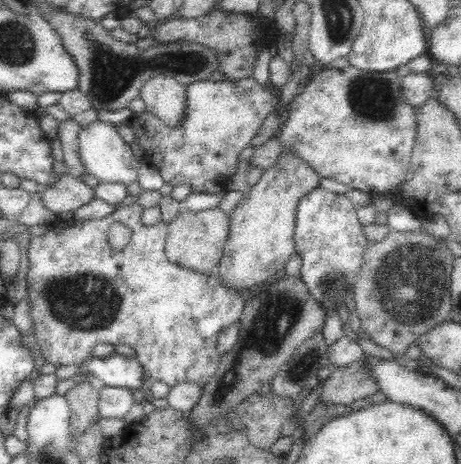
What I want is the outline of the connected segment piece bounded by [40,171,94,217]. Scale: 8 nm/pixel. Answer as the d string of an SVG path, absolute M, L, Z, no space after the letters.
M63 171L58 180L40 194L42 204L59 217L88 204L94 198L94 188Z

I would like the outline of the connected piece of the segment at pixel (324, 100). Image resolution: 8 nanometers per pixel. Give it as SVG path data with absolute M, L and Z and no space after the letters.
M352 65L344 66L341 70L326 66L325 69L314 73L308 80L304 82L301 92L292 100L290 108L288 108L288 119L284 122L284 126L277 131L276 136L280 139L283 149L292 149L298 151L298 155L318 173L321 177L332 178L346 184L349 189L356 188L370 195L382 194L386 191L395 189L407 175L407 170L410 164L411 152L414 146L417 129L417 107L410 106L404 99L401 93L401 77L395 70L391 71L364 71Z

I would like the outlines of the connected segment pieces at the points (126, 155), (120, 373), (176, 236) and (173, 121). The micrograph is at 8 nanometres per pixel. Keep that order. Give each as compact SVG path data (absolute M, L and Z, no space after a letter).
M106 121L91 122L88 126L83 126L79 132L78 153L88 169L88 173L99 179L101 183L118 182L128 186L138 180L138 169L143 159L134 156L130 144L126 143L122 136L116 131L114 123Z
M116 352L106 358L90 356L89 362L81 364L80 377L97 377L105 385L131 388L131 390L143 389L144 381L149 377L146 368L137 358L125 358Z
M219 207L201 210L200 212L181 209L178 215L165 225L164 241L166 256L170 262L182 265L182 267L194 269L196 272L216 273L224 247L226 246L226 241L228 240L229 232L229 215Z
M158 75L144 82L138 92L146 111L168 126L180 126L186 112L186 87L176 79Z

